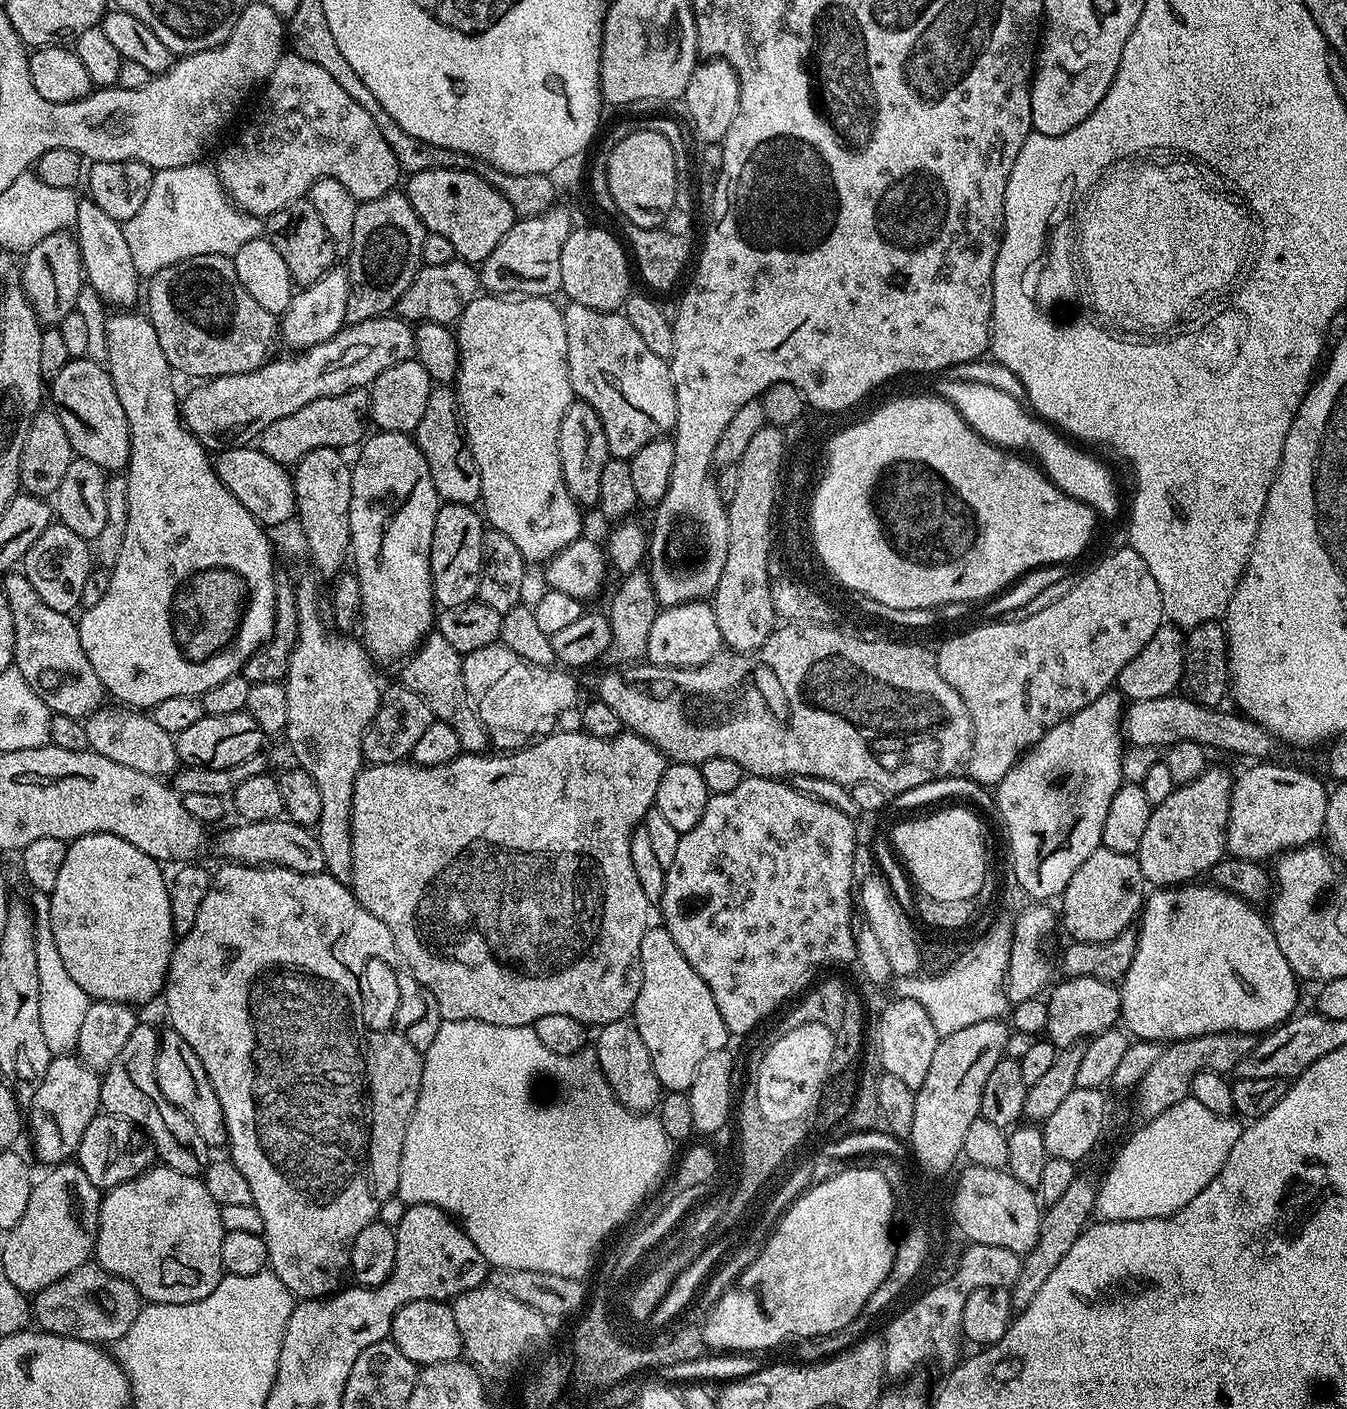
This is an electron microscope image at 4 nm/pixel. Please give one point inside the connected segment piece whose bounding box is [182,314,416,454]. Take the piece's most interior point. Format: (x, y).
(222, 412)

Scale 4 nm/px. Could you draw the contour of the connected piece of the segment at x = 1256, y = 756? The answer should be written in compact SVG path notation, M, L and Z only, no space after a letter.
M1183 694L1133 700L1124 709L1122 735L1129 745L1137 748L1166 750L1174 742L1189 740L1203 744L1208 750L1221 748L1224 752L1249 756L1252 762L1264 762L1271 757L1268 755L1278 747L1278 741L1271 732L1243 714L1220 711L1224 710L1219 707L1207 708Z

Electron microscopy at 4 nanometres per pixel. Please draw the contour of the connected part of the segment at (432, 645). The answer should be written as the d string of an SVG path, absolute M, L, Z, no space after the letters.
M432 634L403 661L399 683L414 690L430 706L435 719L454 726L461 749L468 754L480 754L489 747L490 741L483 722L472 707L463 682L463 655L438 634Z

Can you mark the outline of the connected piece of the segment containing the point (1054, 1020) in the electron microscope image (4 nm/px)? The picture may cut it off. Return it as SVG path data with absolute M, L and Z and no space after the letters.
M1070 976L1061 981L1061 984L1054 990L1052 988L1046 996L1048 1005L1046 1036L1057 1049L1068 1048L1071 1044L1078 1044L1097 1036L1107 1028L1117 1027L1120 1020L1120 989L1115 983L1085 976Z

